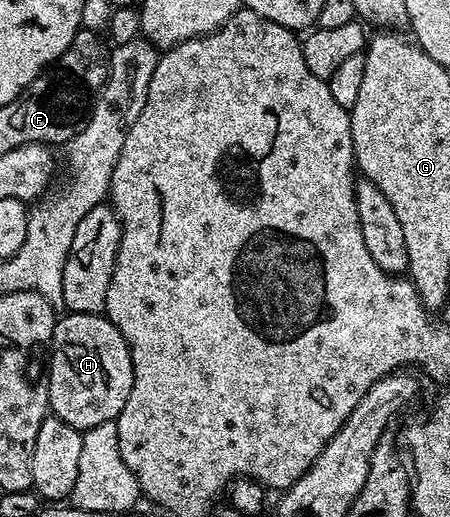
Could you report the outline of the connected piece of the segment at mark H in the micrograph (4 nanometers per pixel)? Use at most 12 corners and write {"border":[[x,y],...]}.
{"border":[[65,312],[46,362],[51,416],[115,421],[134,383],[107,316]]}

